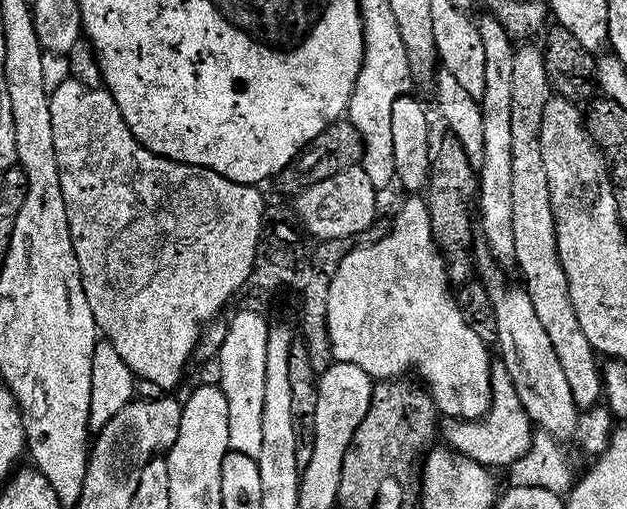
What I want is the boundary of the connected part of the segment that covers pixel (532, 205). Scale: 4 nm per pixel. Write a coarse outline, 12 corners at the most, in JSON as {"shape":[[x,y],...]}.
{"shape":[[516,50],[512,109],[515,255],[578,410],[603,369],[559,263],[543,168],[553,96],[544,50]]}

